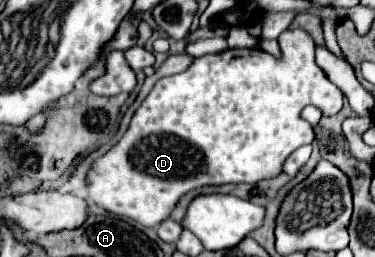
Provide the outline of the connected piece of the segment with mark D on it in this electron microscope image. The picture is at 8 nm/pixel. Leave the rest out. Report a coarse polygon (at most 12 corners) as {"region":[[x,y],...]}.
{"region":[[303,29],[163,77],[89,171],[157,227],[201,187],[263,181],[343,93]]}

